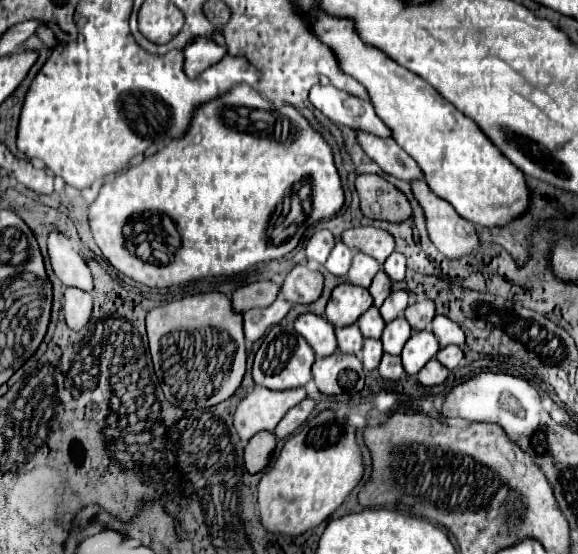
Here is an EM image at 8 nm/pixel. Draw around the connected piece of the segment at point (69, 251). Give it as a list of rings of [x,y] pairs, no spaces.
[[[54,231],[48,235],[46,245],[48,245],[48,255],[50,255],[50,265],[56,277],[62,279],[62,283],[68,287],[90,291],[92,275],[84,257],[76,251],[74,243],[66,235]]]

